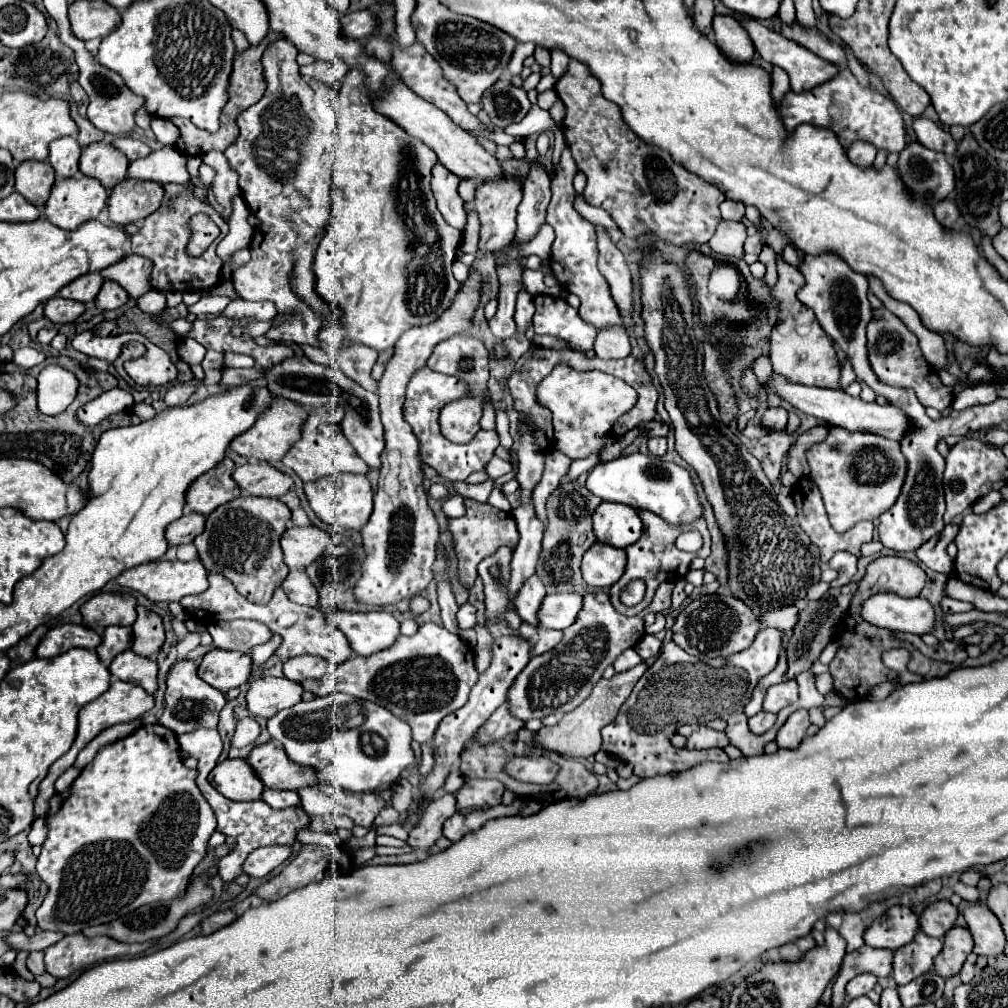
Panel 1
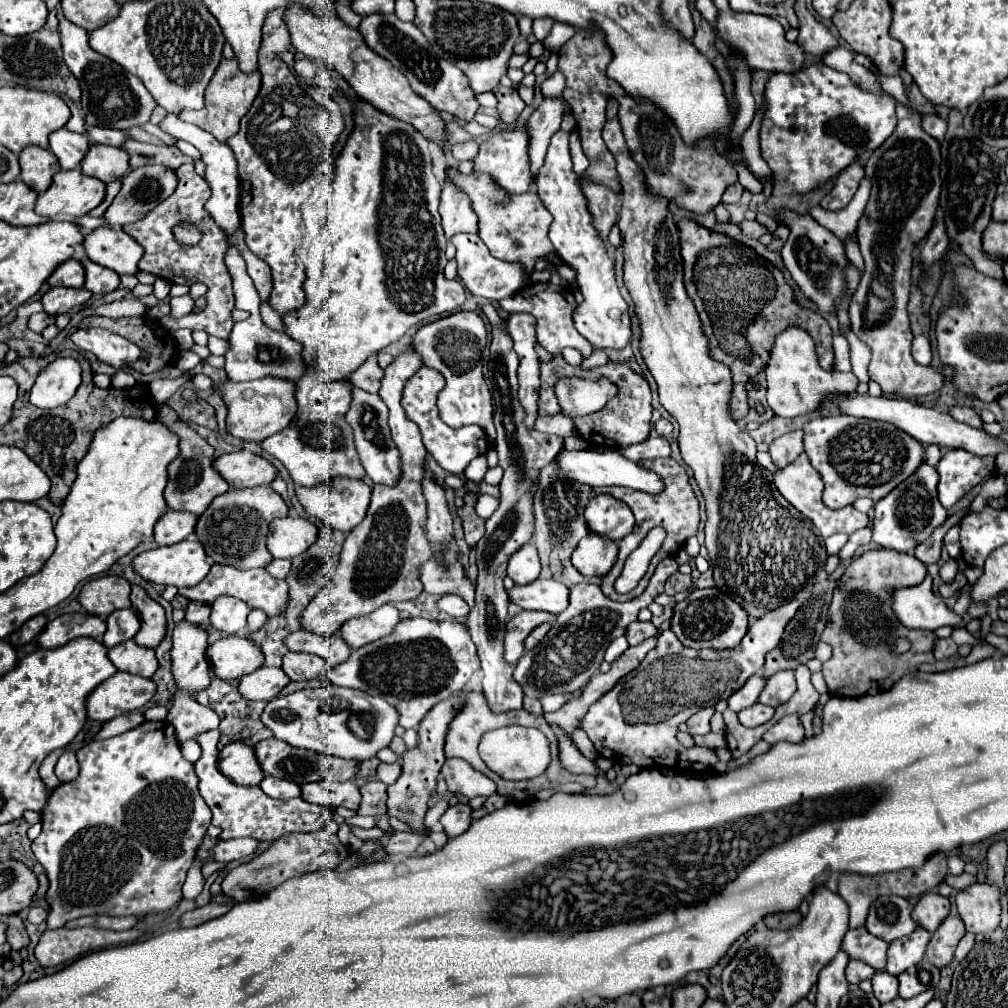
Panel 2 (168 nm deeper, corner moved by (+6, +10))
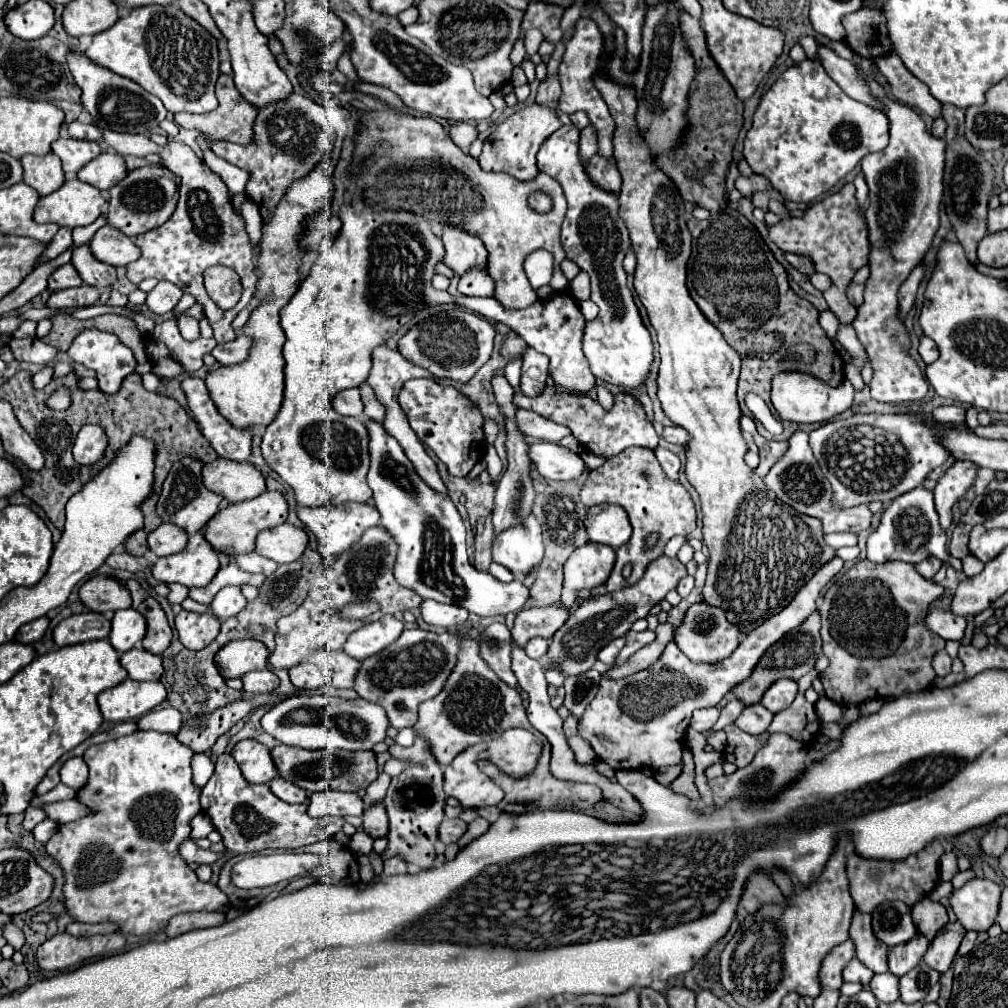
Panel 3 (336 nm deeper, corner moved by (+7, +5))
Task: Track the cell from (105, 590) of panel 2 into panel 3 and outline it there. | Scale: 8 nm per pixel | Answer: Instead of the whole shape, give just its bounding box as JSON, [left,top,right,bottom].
[80,576,132,614]

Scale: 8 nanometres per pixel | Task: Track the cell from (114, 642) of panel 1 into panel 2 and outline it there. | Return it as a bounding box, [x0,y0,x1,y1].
[103,609,141,649]

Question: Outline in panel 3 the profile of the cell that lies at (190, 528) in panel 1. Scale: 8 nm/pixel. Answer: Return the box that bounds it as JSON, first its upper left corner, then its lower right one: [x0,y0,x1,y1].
[148,524,188,556]

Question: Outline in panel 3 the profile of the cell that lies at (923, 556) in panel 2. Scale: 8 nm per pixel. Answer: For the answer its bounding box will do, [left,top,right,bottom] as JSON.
[916,558,942,580]

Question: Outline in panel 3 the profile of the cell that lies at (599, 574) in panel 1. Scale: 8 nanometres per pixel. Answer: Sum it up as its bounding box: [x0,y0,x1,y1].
[562,544,616,606]

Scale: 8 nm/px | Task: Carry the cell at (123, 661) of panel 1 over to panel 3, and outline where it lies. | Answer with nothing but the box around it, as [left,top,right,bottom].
[120,646,162,681]

